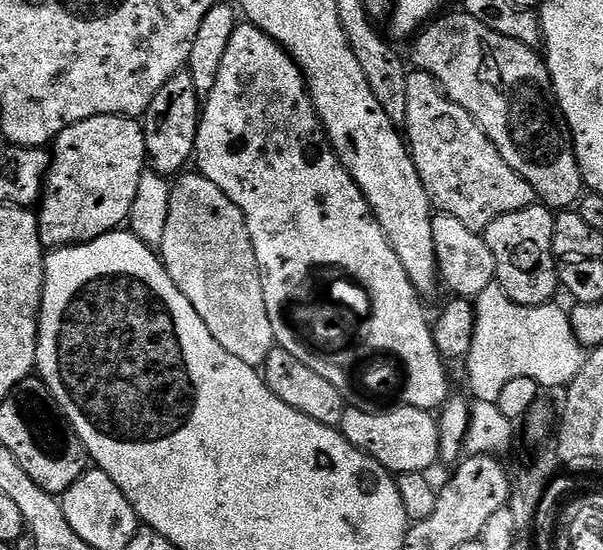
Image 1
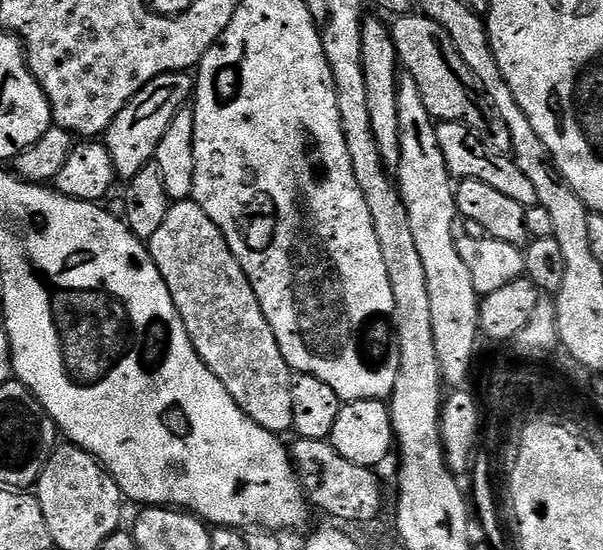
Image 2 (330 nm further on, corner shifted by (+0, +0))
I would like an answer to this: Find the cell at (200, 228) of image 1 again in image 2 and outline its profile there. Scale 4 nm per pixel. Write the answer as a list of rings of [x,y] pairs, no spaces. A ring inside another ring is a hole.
[[[193,199],[175,201],[169,207],[161,228],[147,245],[148,253],[154,258],[170,290],[170,298],[174,298],[174,306],[186,326],[186,334],[190,334],[198,358],[206,362],[214,378],[230,390],[234,402],[238,402],[238,406],[251,420],[258,422],[258,426],[277,434],[291,433],[294,401],[290,394],[294,373],[286,358],[282,358],[282,350],[278,350],[278,338],[274,338],[274,330],[270,330],[270,322],[266,322],[266,314],[262,314],[258,294],[254,294],[246,270],[242,270],[238,258],[234,258],[222,230],[210,222],[210,214],[206,214],[206,210],[202,210]]]

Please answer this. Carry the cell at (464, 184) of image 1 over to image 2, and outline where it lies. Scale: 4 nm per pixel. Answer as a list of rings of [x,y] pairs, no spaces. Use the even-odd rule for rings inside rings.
[[[445,120],[437,123],[438,146],[442,146],[442,158],[446,158],[448,172],[457,181],[477,180],[486,182],[486,186],[494,186],[494,190],[506,194],[506,198],[514,198],[525,210],[538,204],[538,190],[530,183],[530,178],[518,170],[515,159],[511,155],[494,150],[485,140],[481,140],[472,129],[465,124]]]

